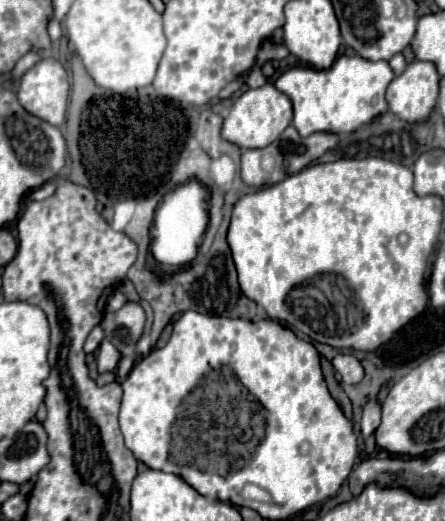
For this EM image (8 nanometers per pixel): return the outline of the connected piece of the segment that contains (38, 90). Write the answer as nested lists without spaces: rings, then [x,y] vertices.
[[[55,58],[39,60],[21,78],[17,98],[23,108],[41,120],[61,126],[65,122],[69,82],[67,72]]]

